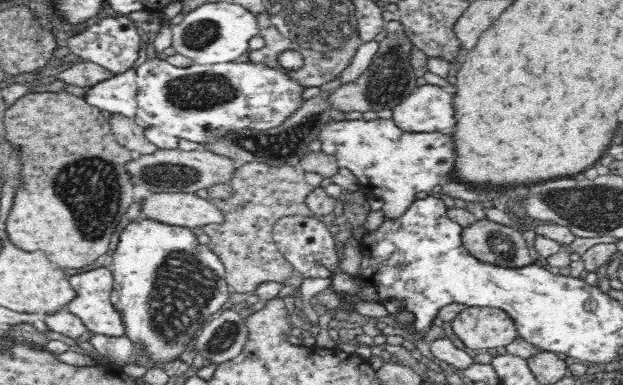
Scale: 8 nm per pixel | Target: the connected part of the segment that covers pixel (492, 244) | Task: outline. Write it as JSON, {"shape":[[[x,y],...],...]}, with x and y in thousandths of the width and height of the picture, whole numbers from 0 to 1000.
{"shape":[[[785,569],[764,574],[742,595],[743,639],[772,681],[809,696],[860,686],[851,668],[838,603]]]}

